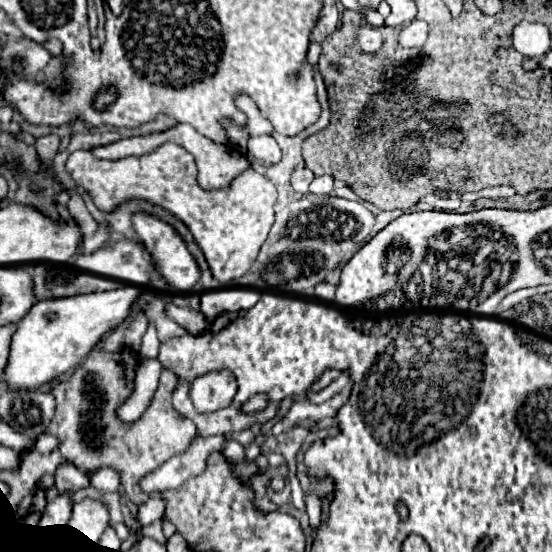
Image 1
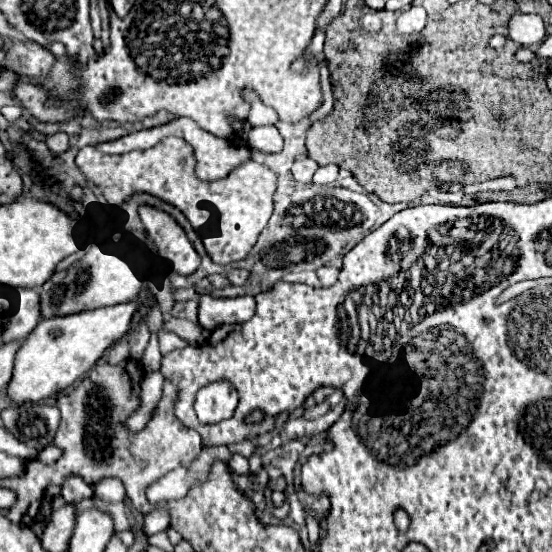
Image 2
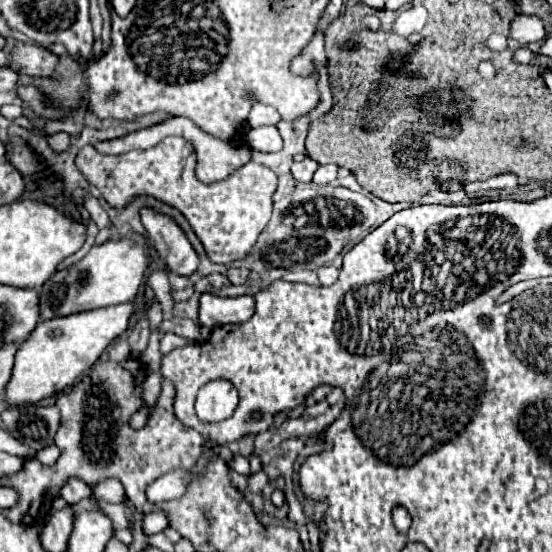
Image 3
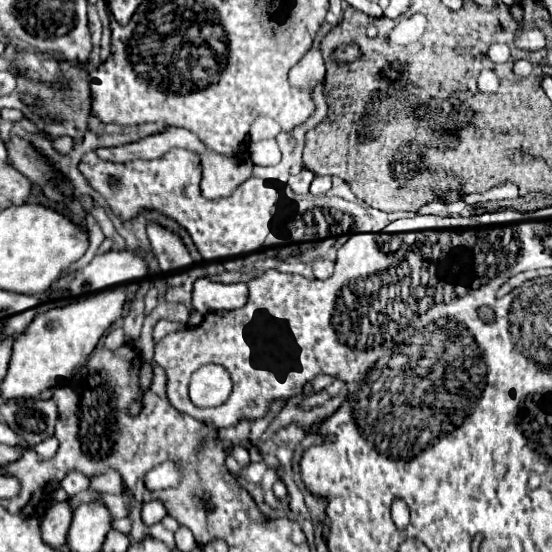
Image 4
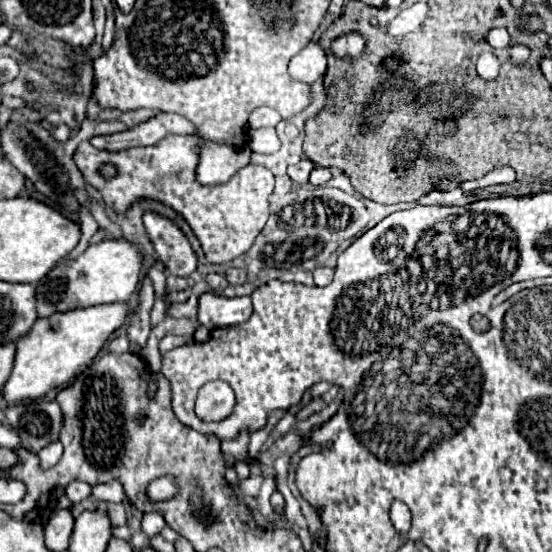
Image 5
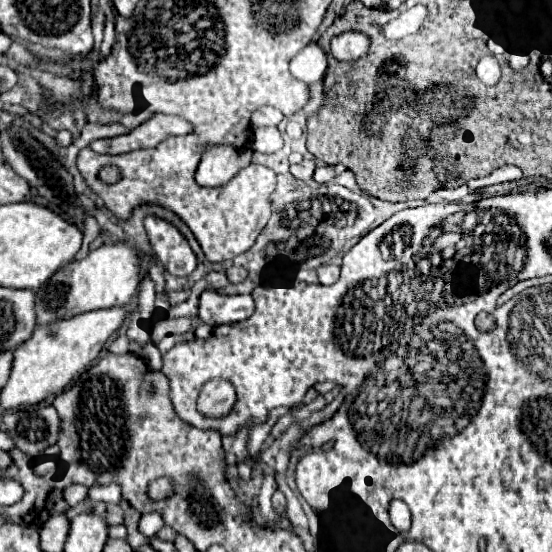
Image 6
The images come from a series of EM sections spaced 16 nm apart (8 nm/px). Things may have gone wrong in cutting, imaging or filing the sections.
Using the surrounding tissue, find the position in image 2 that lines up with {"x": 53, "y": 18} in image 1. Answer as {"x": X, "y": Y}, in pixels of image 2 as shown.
{"x": 55, "y": 21}

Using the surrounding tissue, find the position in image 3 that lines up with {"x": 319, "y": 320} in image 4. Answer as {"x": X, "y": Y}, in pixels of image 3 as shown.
{"x": 322, "y": 327}

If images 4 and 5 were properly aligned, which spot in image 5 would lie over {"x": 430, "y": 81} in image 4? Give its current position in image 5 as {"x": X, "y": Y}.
{"x": 431, "y": 68}

